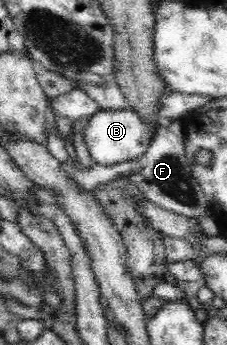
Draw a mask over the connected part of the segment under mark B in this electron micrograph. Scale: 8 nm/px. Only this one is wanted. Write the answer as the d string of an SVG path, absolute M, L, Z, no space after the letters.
M134 110L98 111L85 123L83 139L95 164L115 166L119 162L138 159L152 141L152 130Z

